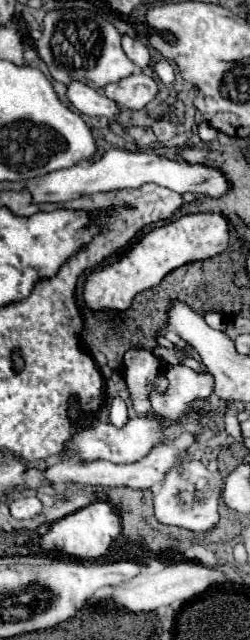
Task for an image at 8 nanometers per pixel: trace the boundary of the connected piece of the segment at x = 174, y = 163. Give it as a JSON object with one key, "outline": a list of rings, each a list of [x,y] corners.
{"outline":[[[108,150],[96,162],[82,162],[70,168],[62,168],[50,172],[42,180],[32,180],[26,188],[32,192],[34,202],[66,202],[94,192],[108,192],[108,190],[122,190],[122,188],[138,188],[146,182],[154,182],[166,186],[178,194],[194,192],[196,196],[206,198],[220,198],[230,190],[230,178],[222,174],[222,170],[208,166],[208,164],[190,164],[186,160],[170,160],[158,156],[154,152],[128,152],[128,150]]]}

